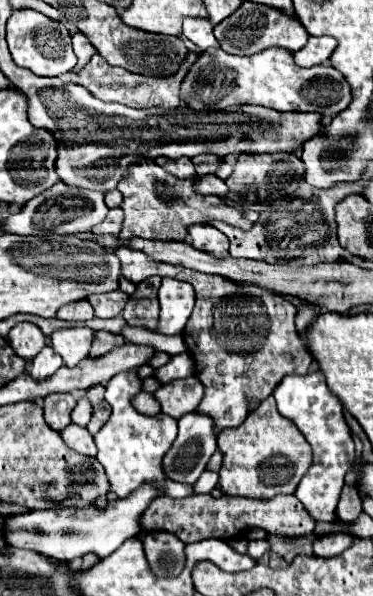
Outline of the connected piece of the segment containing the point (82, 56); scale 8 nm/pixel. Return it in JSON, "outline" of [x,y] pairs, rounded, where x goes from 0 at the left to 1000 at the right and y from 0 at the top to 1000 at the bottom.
{"outline":[[[201,55],[201,59],[196,59],[196,86],[201,86],[201,92],[206,92],[206,109],[201,109],[196,119],[223,116],[223,112],[239,106],[244,92],[255,89],[249,76],[239,72],[239,65],[233,65],[223,55]]]}

